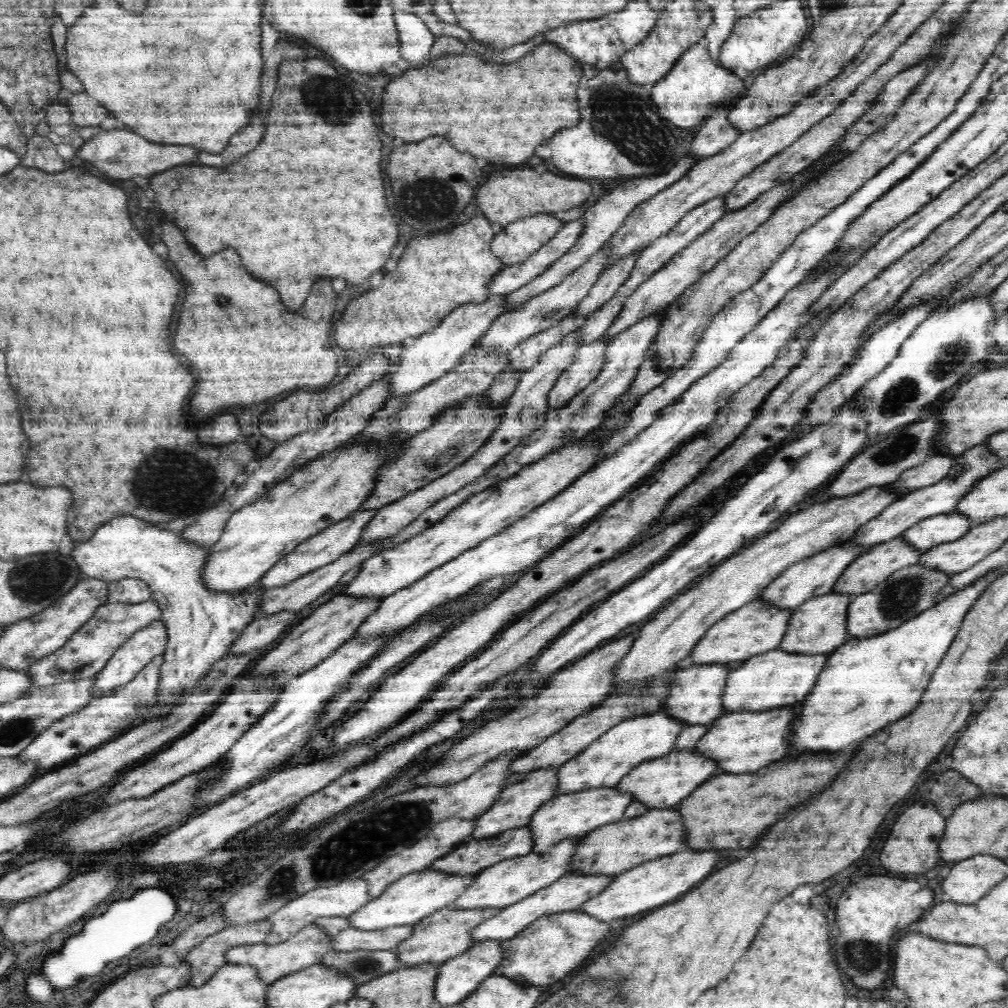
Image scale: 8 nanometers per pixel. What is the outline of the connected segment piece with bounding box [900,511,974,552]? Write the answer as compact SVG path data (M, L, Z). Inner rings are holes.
M950 512L948 514L935 514L934 516L929 516L926 518L926 520L921 520L918 521L915 525L912 525L910 528L904 529L901 535L901 538L905 540L906 543L910 544L912 547L924 552L927 551L930 547L933 547L934 545L937 544L942 544L944 541L953 541L954 539L959 539L959 538L954 538L954 536L962 536L962 532L966 532L966 530L969 530L970 527L974 526L968 520L962 520L962 518L966 518L966 516L963 516L962 514L959 514L959 512Z

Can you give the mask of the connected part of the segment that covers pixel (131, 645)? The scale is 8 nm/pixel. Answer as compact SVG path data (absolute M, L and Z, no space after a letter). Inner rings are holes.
M159 619L146 628L138 630L110 657L106 667L98 674L93 698L97 699L112 692L116 687L128 684L134 676L155 656L163 654L169 636L165 624Z

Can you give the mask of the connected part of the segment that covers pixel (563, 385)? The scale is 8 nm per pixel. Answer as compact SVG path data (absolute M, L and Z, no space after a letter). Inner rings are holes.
M600 337L576 350L574 362L558 377L548 395L549 409L560 409L600 374L609 342Z

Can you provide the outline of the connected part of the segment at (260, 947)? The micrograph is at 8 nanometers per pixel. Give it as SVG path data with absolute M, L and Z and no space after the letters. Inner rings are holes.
M310 923L307 927L301 928L297 933L290 936L289 939L280 941L278 944L268 945L262 942L251 945L236 945L229 948L223 956L228 963L255 968L259 979L269 985L272 981L278 980L278 977L316 963L319 964L321 956L332 949L329 936L321 928L315 926L315 923Z

